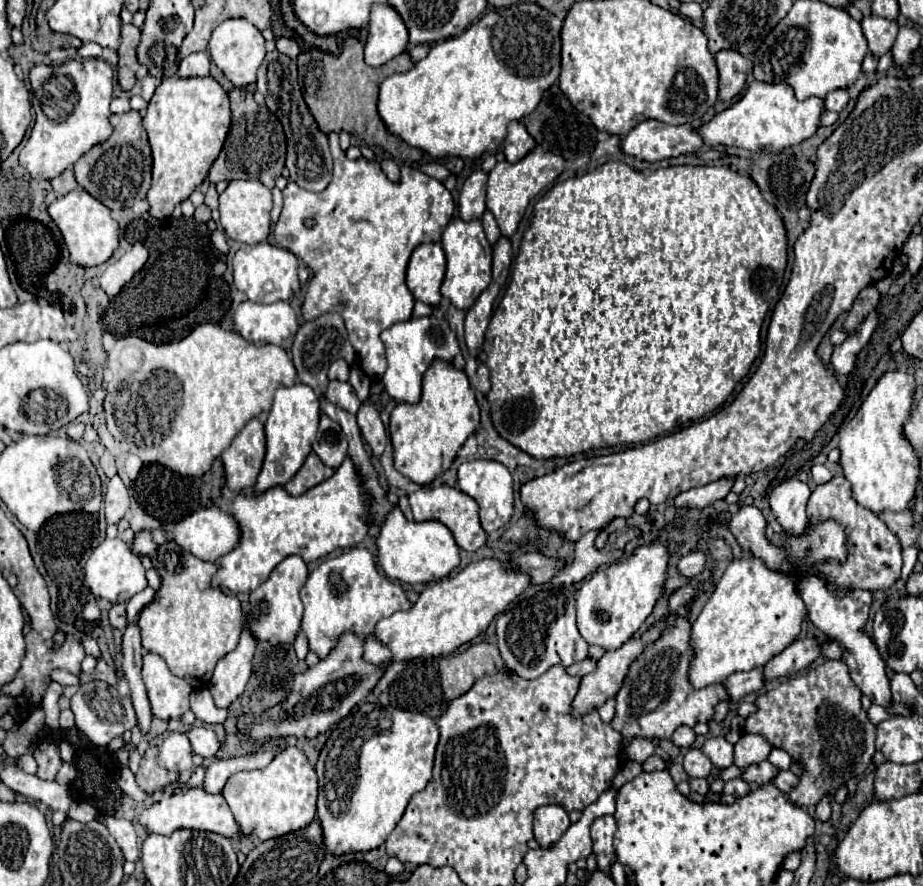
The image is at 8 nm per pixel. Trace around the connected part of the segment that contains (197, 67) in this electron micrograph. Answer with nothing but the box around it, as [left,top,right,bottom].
[177,51,211,77]

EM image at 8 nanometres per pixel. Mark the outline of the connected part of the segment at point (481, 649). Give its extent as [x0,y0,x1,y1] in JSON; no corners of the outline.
[439,643,505,699]

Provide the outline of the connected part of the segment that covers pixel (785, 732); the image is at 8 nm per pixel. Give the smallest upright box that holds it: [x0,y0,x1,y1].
[747,661,875,807]

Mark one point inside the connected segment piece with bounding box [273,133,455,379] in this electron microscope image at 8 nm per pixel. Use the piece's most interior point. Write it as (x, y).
(367, 226)

